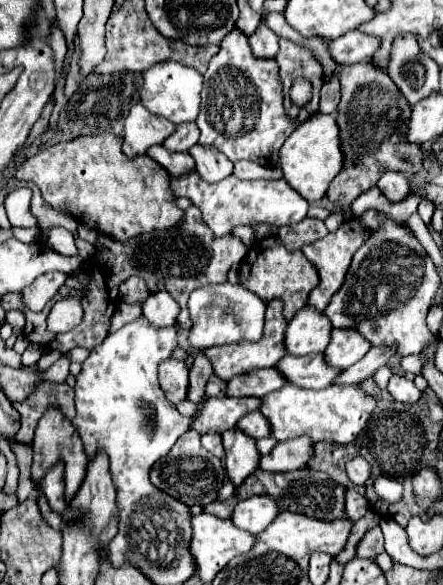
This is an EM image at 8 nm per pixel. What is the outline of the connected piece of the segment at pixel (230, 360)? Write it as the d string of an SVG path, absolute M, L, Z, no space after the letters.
M274 298L266 302L266 324L264 324L264 336L260 342L236 342L236 344L228 344L228 346L214 346L212 350L204 350L204 354L210 358L212 366L214 366L214 374L220 378L234 378L240 376L242 372L252 372L258 368L270 368L276 366L284 356L288 356L288 348L284 344L284 330L286 330L286 320L284 320L284 302Z

